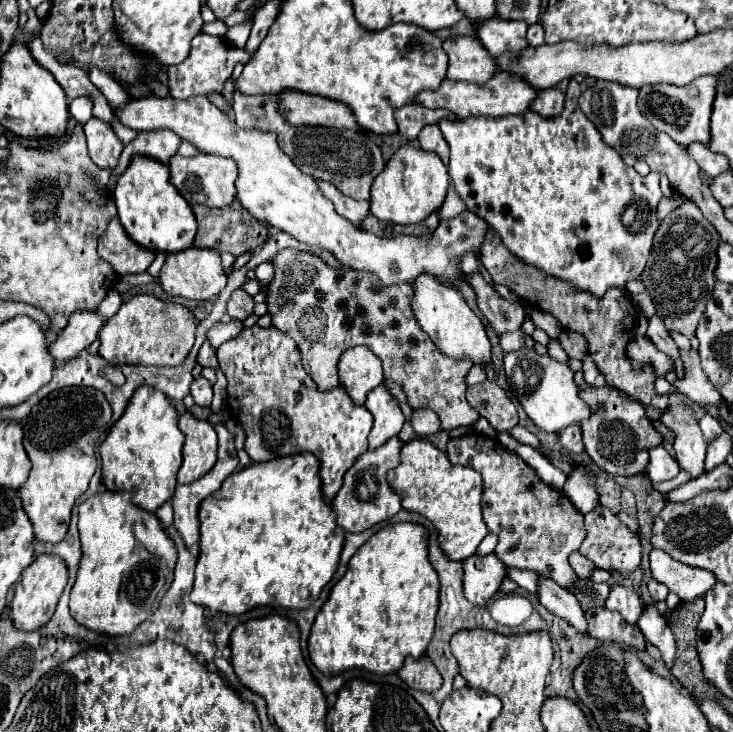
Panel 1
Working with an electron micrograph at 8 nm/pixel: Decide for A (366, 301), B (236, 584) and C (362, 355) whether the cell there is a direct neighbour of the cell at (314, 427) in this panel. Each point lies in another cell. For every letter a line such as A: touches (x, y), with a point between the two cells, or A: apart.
A: touches (300, 360)
B: touches (301, 453)
C: touches (349, 396)

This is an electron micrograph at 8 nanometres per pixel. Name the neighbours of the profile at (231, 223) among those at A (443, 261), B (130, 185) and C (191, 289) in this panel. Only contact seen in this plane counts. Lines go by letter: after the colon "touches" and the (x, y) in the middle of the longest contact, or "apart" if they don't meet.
A: touches (251, 213)
B: touches (197, 224)
C: touches (207, 248)

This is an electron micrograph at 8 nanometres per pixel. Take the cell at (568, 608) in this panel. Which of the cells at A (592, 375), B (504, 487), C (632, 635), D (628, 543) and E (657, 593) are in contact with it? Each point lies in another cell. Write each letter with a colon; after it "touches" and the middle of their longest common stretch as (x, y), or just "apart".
A: apart
B: touches (555, 581)
C: touches (585, 619)
D: apart
E: apart

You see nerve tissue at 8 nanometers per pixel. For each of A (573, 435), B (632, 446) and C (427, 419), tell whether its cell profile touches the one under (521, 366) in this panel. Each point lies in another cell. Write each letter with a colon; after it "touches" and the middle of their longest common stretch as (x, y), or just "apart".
A: touches (566, 427)
B: touches (584, 403)
C: apart

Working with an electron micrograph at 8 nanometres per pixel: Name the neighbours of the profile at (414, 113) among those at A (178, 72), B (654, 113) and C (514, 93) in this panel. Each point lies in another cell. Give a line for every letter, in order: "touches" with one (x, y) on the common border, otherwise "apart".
A: apart
B: apart
C: touches (436, 108)

